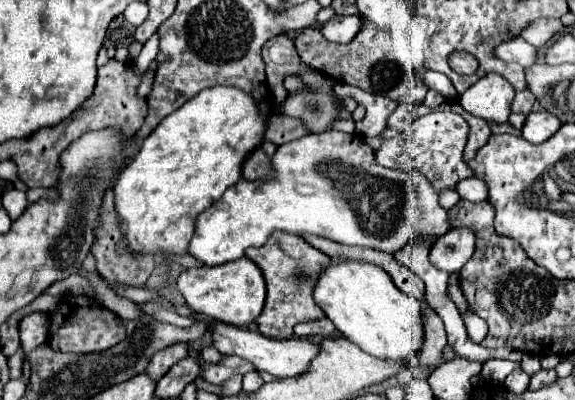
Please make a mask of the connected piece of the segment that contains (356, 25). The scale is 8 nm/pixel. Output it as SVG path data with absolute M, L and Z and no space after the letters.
M335 16L321 26L321 32L331 42L347 44L355 38L355 34L359 34L361 24L363 24L361 16Z

